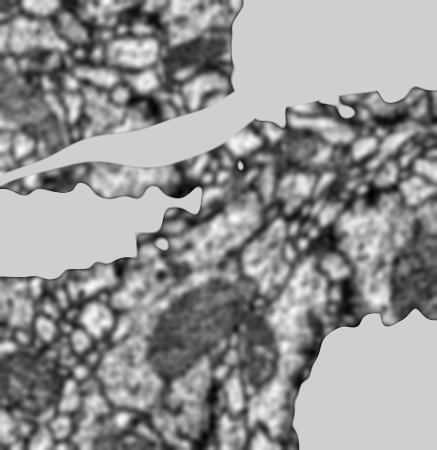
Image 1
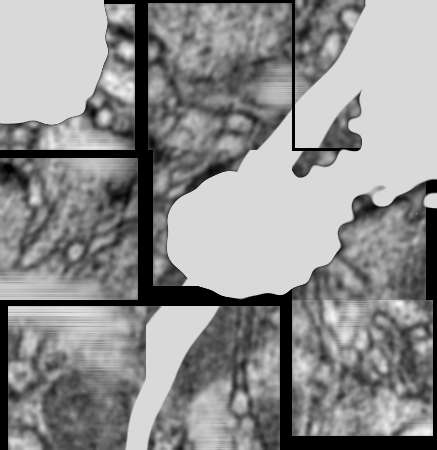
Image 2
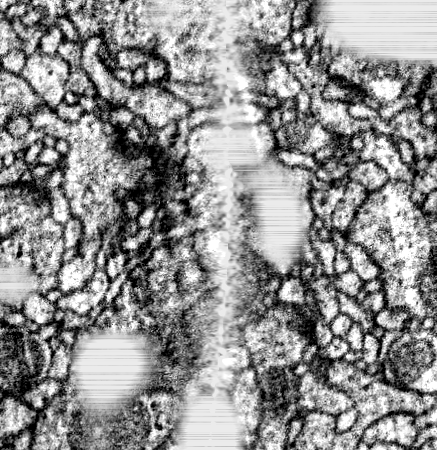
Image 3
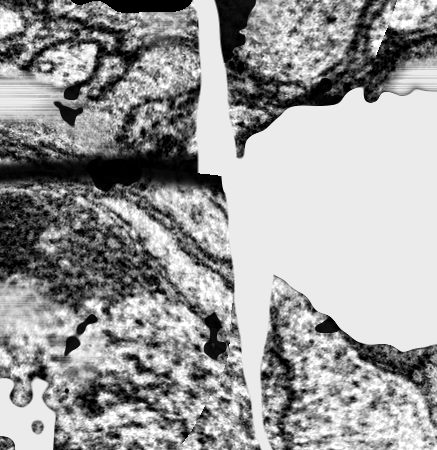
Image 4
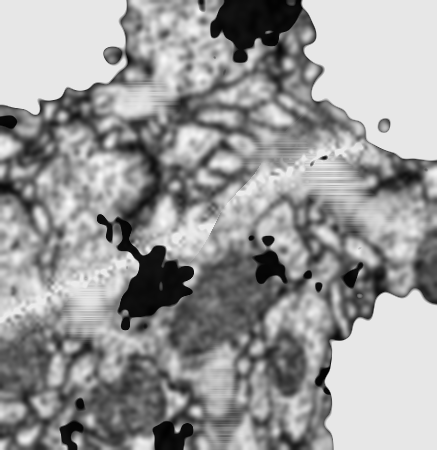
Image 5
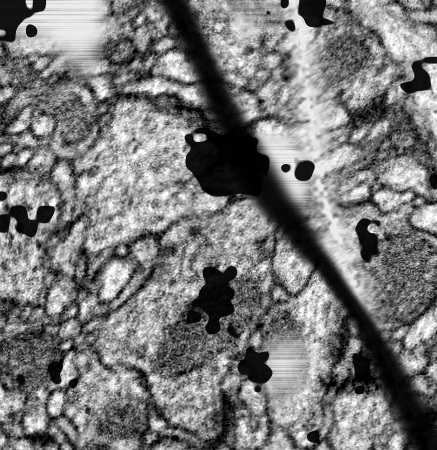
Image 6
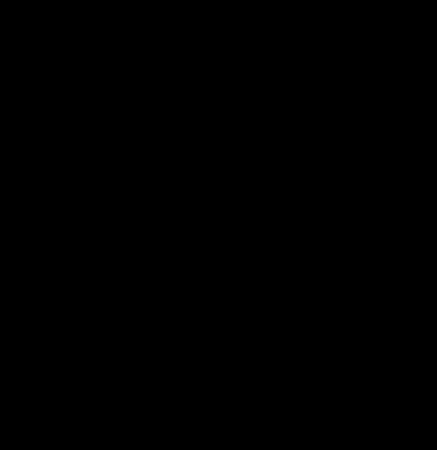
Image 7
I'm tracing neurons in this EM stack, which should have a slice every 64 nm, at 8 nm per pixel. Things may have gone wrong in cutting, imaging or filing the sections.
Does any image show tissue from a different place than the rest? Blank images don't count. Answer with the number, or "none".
4

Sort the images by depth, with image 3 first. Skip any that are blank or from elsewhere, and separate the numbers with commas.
3, 2, 5, 1, 6

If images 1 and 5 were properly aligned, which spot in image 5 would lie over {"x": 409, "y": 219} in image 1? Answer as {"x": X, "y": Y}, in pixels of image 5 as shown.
{"x": 429, "y": 209}

